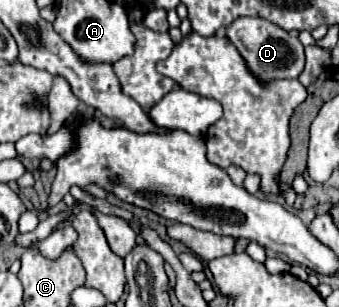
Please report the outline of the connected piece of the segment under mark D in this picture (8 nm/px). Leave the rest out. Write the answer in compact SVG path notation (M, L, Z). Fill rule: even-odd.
M239 17L227 27L227 37L247 61L251 73L255 73L263 81L295 79L303 71L305 53L303 53L301 41L285 29L273 27L273 23L269 23L267 19L241 19Z

